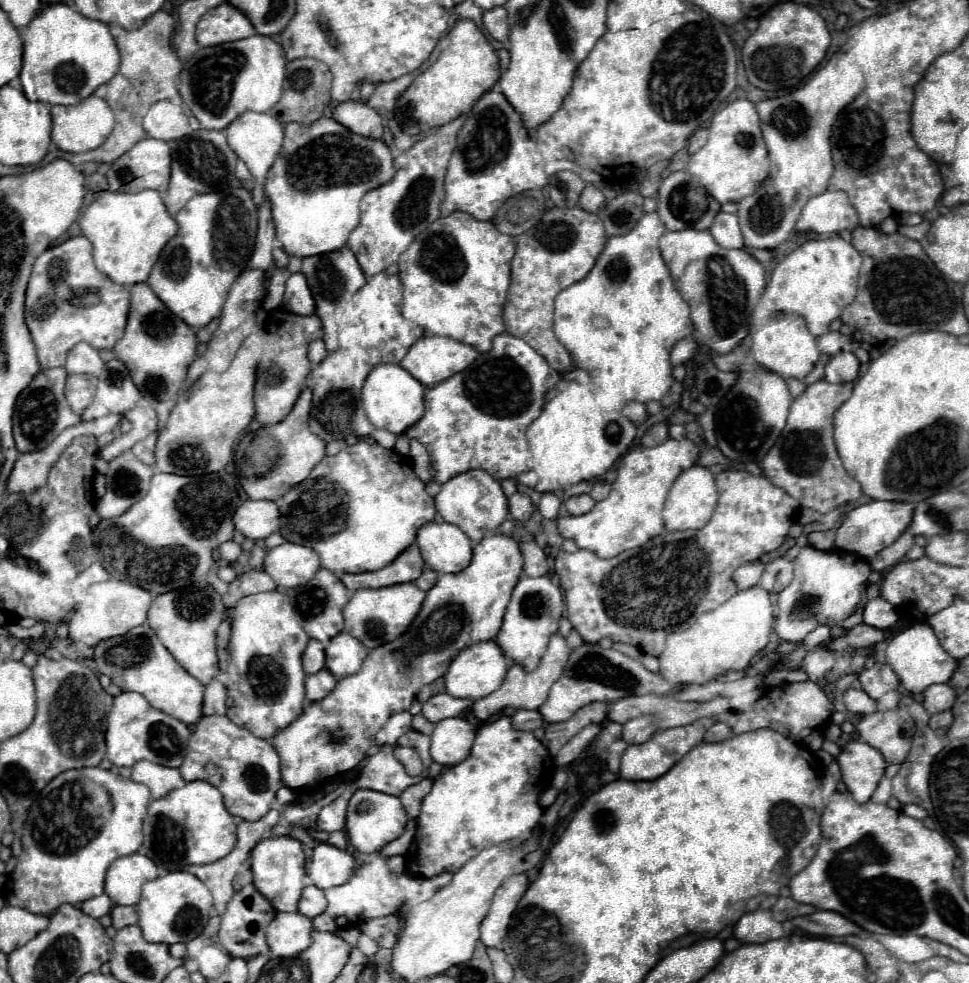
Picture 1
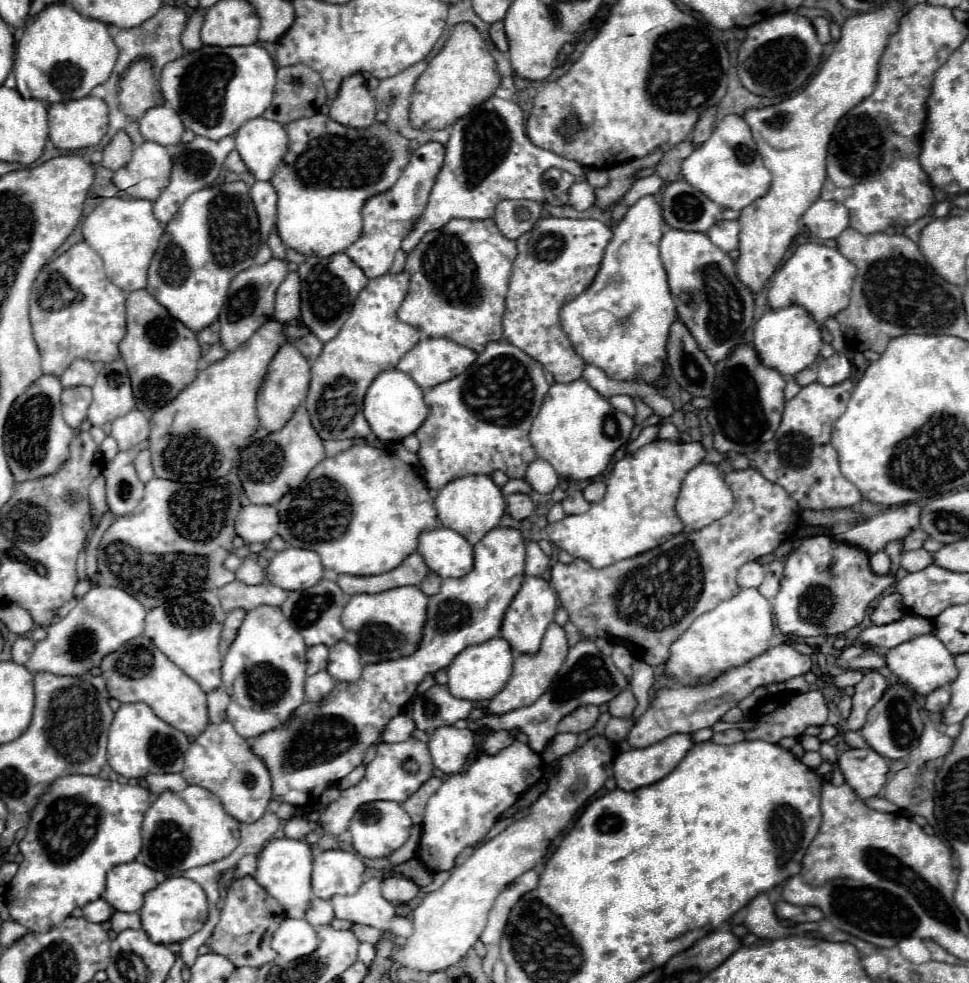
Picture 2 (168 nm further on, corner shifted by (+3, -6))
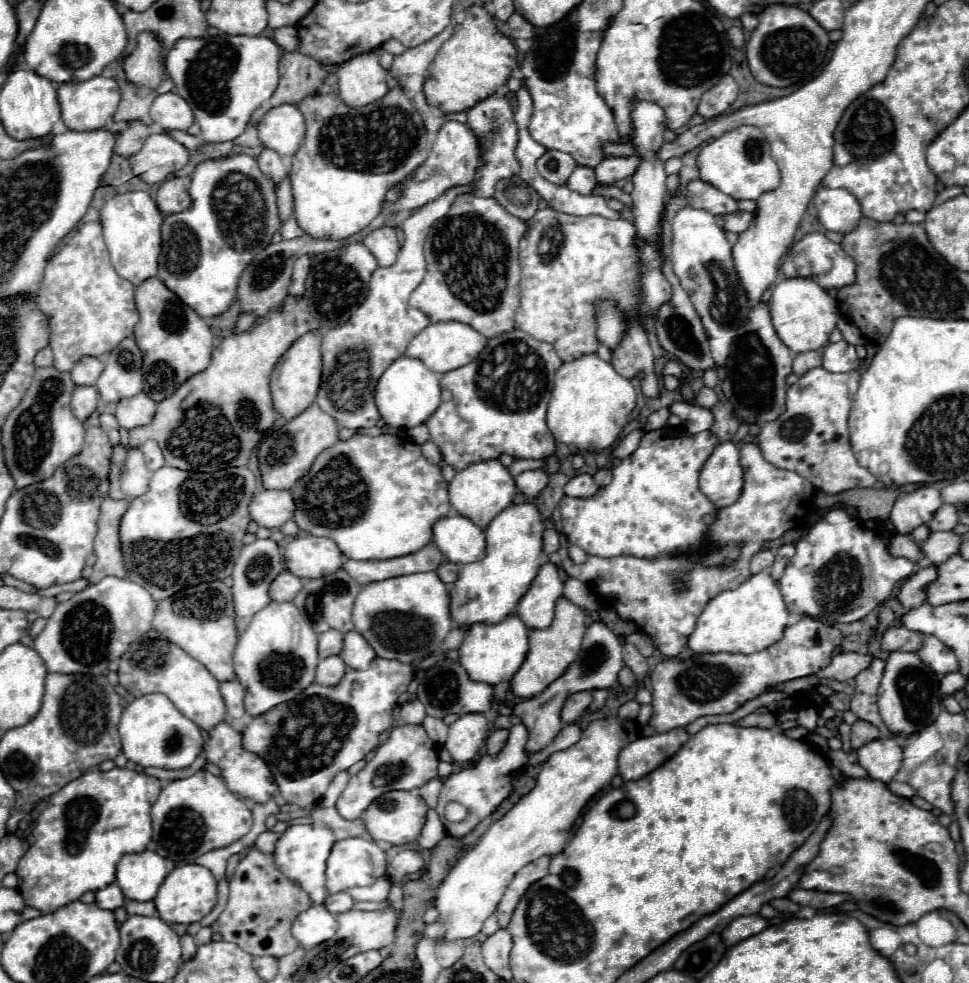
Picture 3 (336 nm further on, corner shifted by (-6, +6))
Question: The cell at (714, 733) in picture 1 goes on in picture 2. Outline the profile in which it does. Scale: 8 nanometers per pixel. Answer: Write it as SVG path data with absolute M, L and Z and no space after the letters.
M729 729L729 731L723 731L723 733L715 733L711 737L713 743L719 743L719 745L733 745L737 741L743 741L743 731L741 729Z

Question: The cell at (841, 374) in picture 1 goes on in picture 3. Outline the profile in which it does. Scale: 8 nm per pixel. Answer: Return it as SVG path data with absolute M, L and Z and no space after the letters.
M844 339L838 343L828 343L824 347L824 355L822 355L822 367L826 371L832 373L846 373L846 371L854 371L858 369L860 361L856 357L856 349L854 345L846 343Z

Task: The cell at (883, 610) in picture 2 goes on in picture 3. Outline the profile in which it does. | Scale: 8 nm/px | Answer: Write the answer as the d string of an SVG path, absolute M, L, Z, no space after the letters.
M930 565L930 567L924 567L920 569L918 573L914 573L900 589L900 595L898 595L898 601L904 605L904 609L916 609L918 605L922 605L926 601L924 597L924 587L930 585L930 581L934 581L934 577L938 575L938 569L936 565Z

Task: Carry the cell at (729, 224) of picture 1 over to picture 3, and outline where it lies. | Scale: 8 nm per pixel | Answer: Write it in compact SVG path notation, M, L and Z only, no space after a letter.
M736 211L736 213L730 213L724 219L724 229L732 231L732 233L742 233L748 229L748 225L752 223L754 219L754 213L744 213L744 211Z

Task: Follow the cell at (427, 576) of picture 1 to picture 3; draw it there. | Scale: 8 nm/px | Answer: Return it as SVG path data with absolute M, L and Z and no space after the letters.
M444 561L440 567L438 567L438 575L440 575L440 579L444 581L444 583L454 583L456 579L458 579L458 573L460 573L460 565L456 565L456 563L450 563L450 561Z

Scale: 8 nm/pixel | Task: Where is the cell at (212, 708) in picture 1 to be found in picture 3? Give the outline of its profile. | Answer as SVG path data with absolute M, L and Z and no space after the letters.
M238 679L226 681L226 683L220 685L220 691L222 691L222 697L226 701L228 715L230 717L242 717L246 713L246 709L244 709L244 693L246 693L246 689L242 689L240 681Z

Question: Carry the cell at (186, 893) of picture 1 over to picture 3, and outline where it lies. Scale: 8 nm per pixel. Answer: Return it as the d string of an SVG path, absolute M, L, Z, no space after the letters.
M196 863L176 867L160 885L154 905L158 909L160 919L164 919L166 923L196 923L202 917L206 917L216 905L216 879L206 867Z

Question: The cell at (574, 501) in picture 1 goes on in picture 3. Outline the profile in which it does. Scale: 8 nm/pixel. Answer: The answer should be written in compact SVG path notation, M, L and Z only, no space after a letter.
M578 473L564 485L564 491L568 497L592 497L598 491L598 485L594 483L592 475Z

